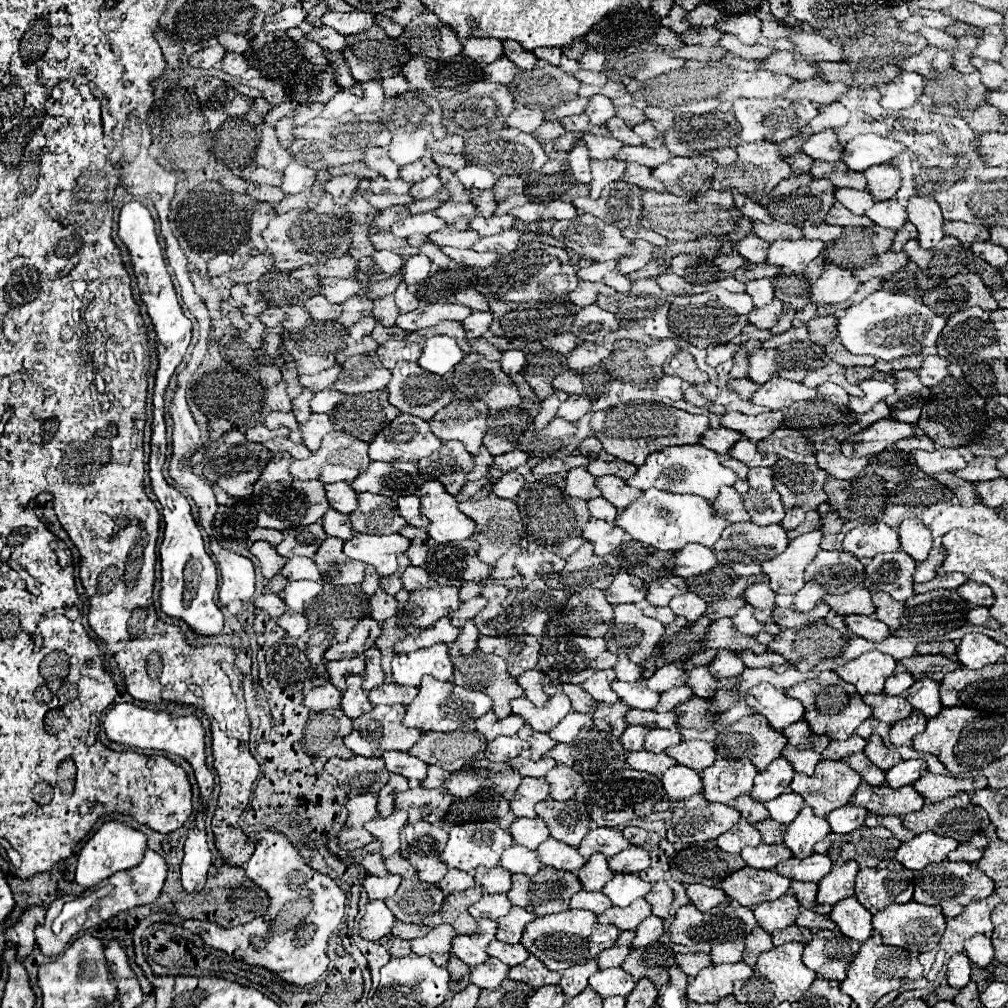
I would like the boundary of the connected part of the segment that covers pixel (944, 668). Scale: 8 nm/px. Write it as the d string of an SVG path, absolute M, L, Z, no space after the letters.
M914 654L906 660L900 660L900 664L918 680L918 678L932 678L940 682L946 672L952 672L956 668L962 668L956 660L950 660L946 656L920 656Z

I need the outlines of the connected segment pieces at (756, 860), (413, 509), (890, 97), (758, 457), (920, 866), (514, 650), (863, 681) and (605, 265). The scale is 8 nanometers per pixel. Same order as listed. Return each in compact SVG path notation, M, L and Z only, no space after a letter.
M758 844L758 846L748 846L740 852L742 860L752 866L752 868L764 868L764 870L772 870L776 868L778 862L788 860L792 856L792 852L784 846L784 844L776 844L776 846L768 846L768 844Z
M402 496L402 498L396 500L396 504L398 504L400 516L410 526L416 526L416 528L422 528L422 530L428 526L426 516L420 514L420 500L418 500L418 496Z
M902 72L882 88L880 104L886 110L910 108L916 98L924 92L924 78L916 72Z
M738 440L732 448L730 448L730 458L736 458L740 462L744 462L748 468L754 468L754 466L772 466L778 456L776 454L760 454L756 444L752 440Z
M934 832L916 834L910 842L902 842L896 850L896 860L910 870L924 870L932 862L946 860L946 854L958 846L956 840L936 836Z
M480 636L478 648L486 654L498 654L506 660L510 676L520 676L522 672L528 672L538 662L540 642L534 636Z
M866 652L842 666L836 668L836 674L854 684L858 694L880 694L884 688L886 678L894 672L896 662L892 656L882 652Z
M594 262L594 264L582 266L582 268L578 268L578 278L588 280L588 282L600 282L606 272L616 268L616 264L618 262Z

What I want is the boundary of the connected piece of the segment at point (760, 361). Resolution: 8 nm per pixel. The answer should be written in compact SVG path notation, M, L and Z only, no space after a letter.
M810 340L784 344L776 350L754 348L748 352L748 378L756 384L764 384L774 376L802 382L810 370L824 366L824 358L824 350Z

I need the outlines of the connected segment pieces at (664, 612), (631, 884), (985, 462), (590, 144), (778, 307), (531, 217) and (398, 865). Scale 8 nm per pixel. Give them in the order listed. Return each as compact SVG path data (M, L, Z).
M648 606L644 608L644 616L650 616L650 618L656 618L658 622L662 624L670 624L676 616L672 614L670 608L656 608L656 606Z
M616 874L606 888L602 888L602 894L608 896L612 906L626 908L638 898L644 898L650 892L650 882L644 882L638 874Z
M974 458L966 464L966 468L954 472L958 478L968 482L982 482L982 480L994 480L1000 476L996 470L996 458Z
M586 134L586 138L582 138L582 142L590 150L590 158L592 160L612 158L622 148L622 142L618 142L612 136L592 136L592 134Z
M774 298L770 304L766 304L766 306L762 306L762 308L756 308L756 310L752 310L752 312L750 312L748 322L750 322L750 324L754 324L754 326L758 326L758 328L770 330L770 328L778 322L780 314L782 314L782 302Z
M528 202L528 204L520 206L520 208L510 210L510 214L512 214L514 218L518 218L518 220L524 220L524 222L536 222L536 220L540 220L540 218L542 218L544 208L546 208L546 204Z
M394 854L386 858L384 864L388 872L402 876L398 892L392 898L386 898L386 906L392 910L396 920L408 924L420 924L420 920L426 914L434 914L440 910L444 894L440 892L438 886L420 882L416 870L410 866L410 862L406 862L406 858Z

